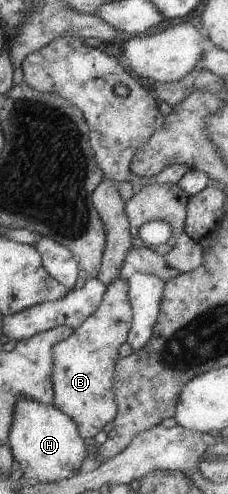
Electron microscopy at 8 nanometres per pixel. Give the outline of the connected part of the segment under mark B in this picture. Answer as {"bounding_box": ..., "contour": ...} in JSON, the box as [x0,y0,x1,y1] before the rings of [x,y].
{"bounding_box":[51,277,132,441],"contour":[[[116,277],[107,286],[100,306],[95,314],[88,315],[79,327],[72,328],[72,334],[54,346],[51,384],[54,396],[53,407],[59,408],[75,421],[80,439],[88,441],[94,437],[102,425],[118,414],[115,403],[114,382],[115,363],[118,361],[118,347],[127,342],[127,332],[131,330],[132,311],[130,297],[127,296],[127,281]]]}

